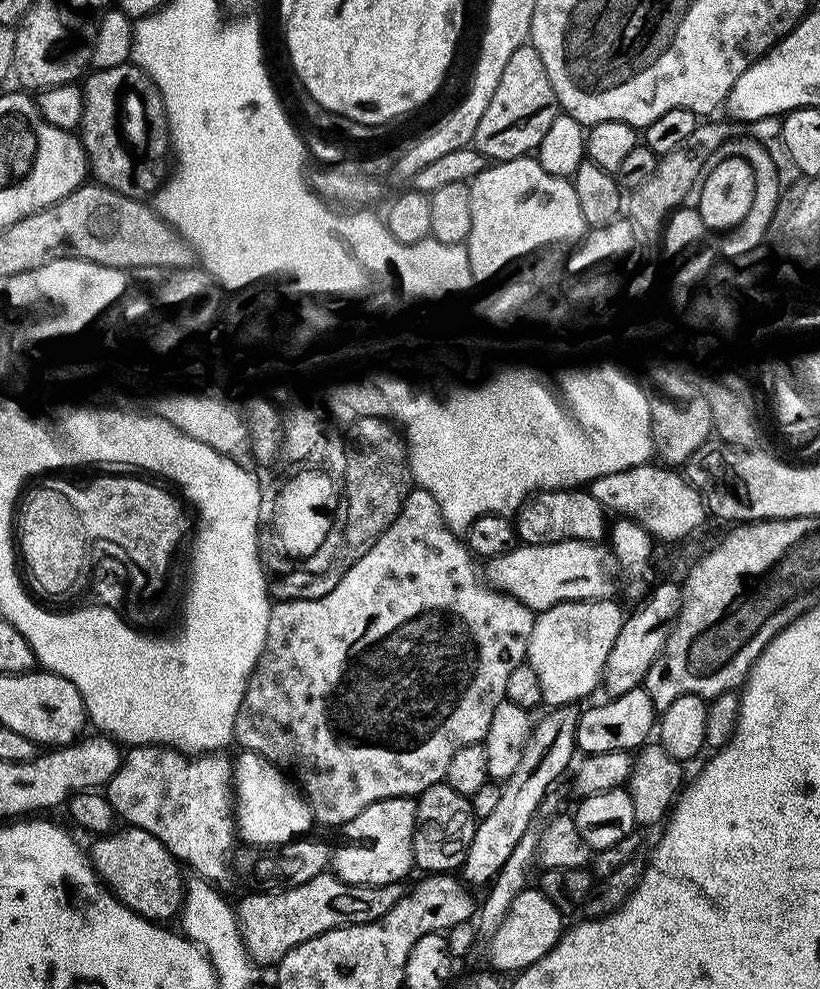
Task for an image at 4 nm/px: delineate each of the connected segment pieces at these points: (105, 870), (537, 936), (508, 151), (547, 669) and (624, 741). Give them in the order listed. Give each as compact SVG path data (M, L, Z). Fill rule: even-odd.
M131 826L124 829L95 839L98 841L88 850L92 867L116 899L132 912L162 922L166 918L173 919L182 907L185 891L179 861L147 831Z
M529 886L521 890L518 898L514 898L506 918L502 918L502 926L498 926L498 930L487 937L488 960L493 964L491 967L496 969L503 964L512 963L516 970L523 970L545 956L561 938L560 920L562 914L554 906L554 902L550 902L550 898L540 892L539 887Z
M525 42L510 54L509 61L506 62L501 77L498 78L493 97L489 99L485 113L478 122L474 147L485 158L492 152L488 157L492 162L527 156L532 152L528 144L531 144L534 150L539 149L541 138L546 134L546 130L550 130L550 122L554 122L557 114L554 86L550 86L546 66L542 66L542 58L538 58L538 50L534 50L532 43ZM513 125L520 126L520 136L535 136L535 140L524 140L524 144L508 144L504 136L512 132Z
M612 598L562 601L533 619L526 664L536 675L545 705L575 705L601 687L610 646L614 646L614 638L618 638L618 630L626 619L626 612L615 602Z
M638 687L634 690L626 690L626 694L613 696L605 699L605 704L596 704L593 708L588 708L580 712L580 722L576 727L576 746L581 753L593 756L594 754L606 754L610 750L619 752L635 753L644 748L649 743L648 735L653 735L654 729L658 724L658 710L650 698L650 694L644 687Z

